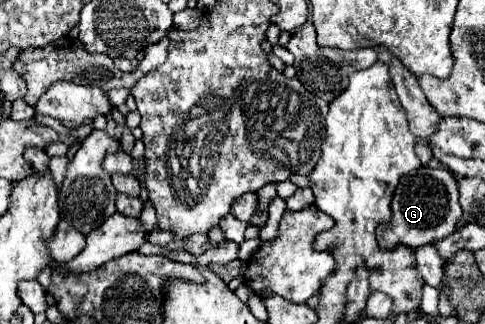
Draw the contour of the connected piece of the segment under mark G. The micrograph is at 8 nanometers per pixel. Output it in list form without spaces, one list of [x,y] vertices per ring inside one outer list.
[[[419,167],[411,175],[401,177],[393,201],[391,201],[391,221],[379,225],[377,241],[381,249],[395,249],[397,245],[421,247],[431,241],[439,241],[455,231],[461,217],[461,207],[457,201],[457,181],[449,169],[429,169]]]

